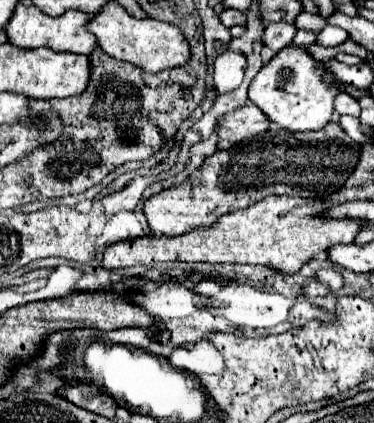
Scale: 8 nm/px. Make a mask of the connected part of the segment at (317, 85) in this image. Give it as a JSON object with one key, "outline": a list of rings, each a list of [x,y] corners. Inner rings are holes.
{"outline":[[[286,46],[276,56],[266,62],[260,72],[252,78],[248,88],[248,98],[280,128],[290,132],[310,132],[324,128],[334,112],[334,98],[342,92],[344,82],[324,82],[328,66],[320,60],[314,60],[304,46]],[[288,76],[288,78],[282,78]]]}

